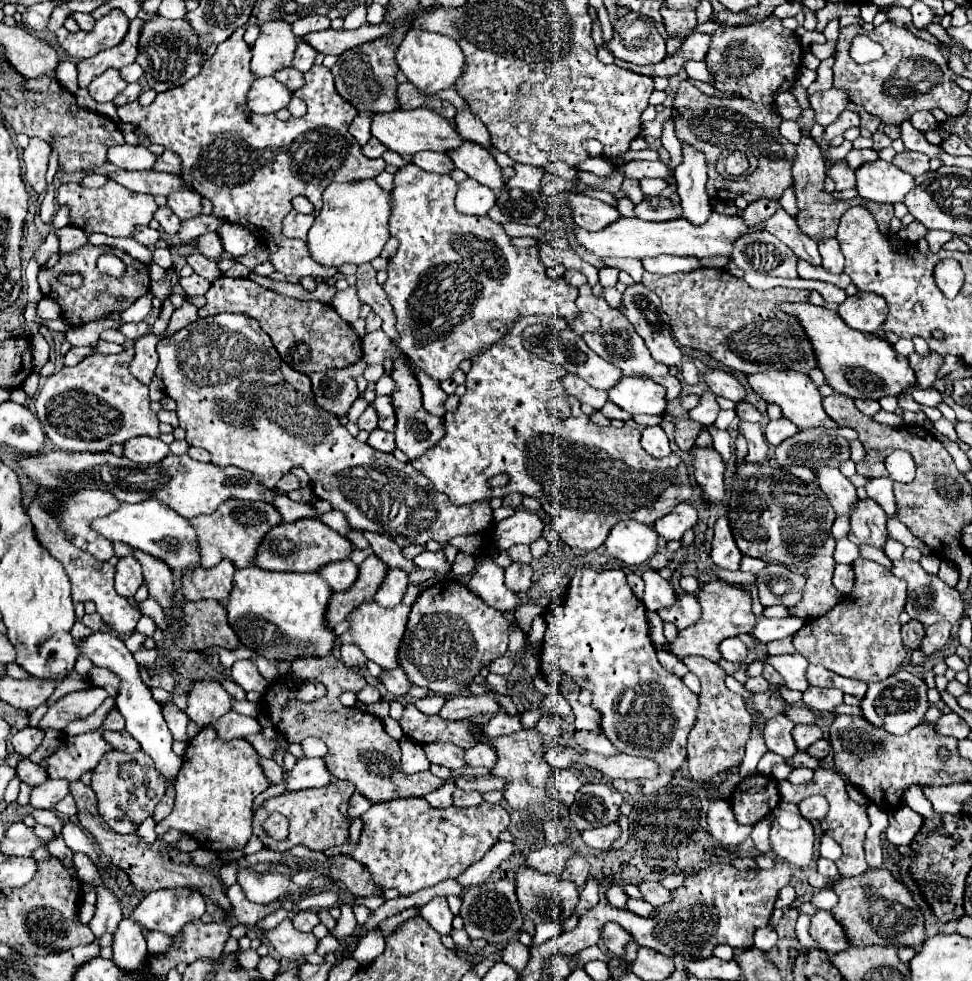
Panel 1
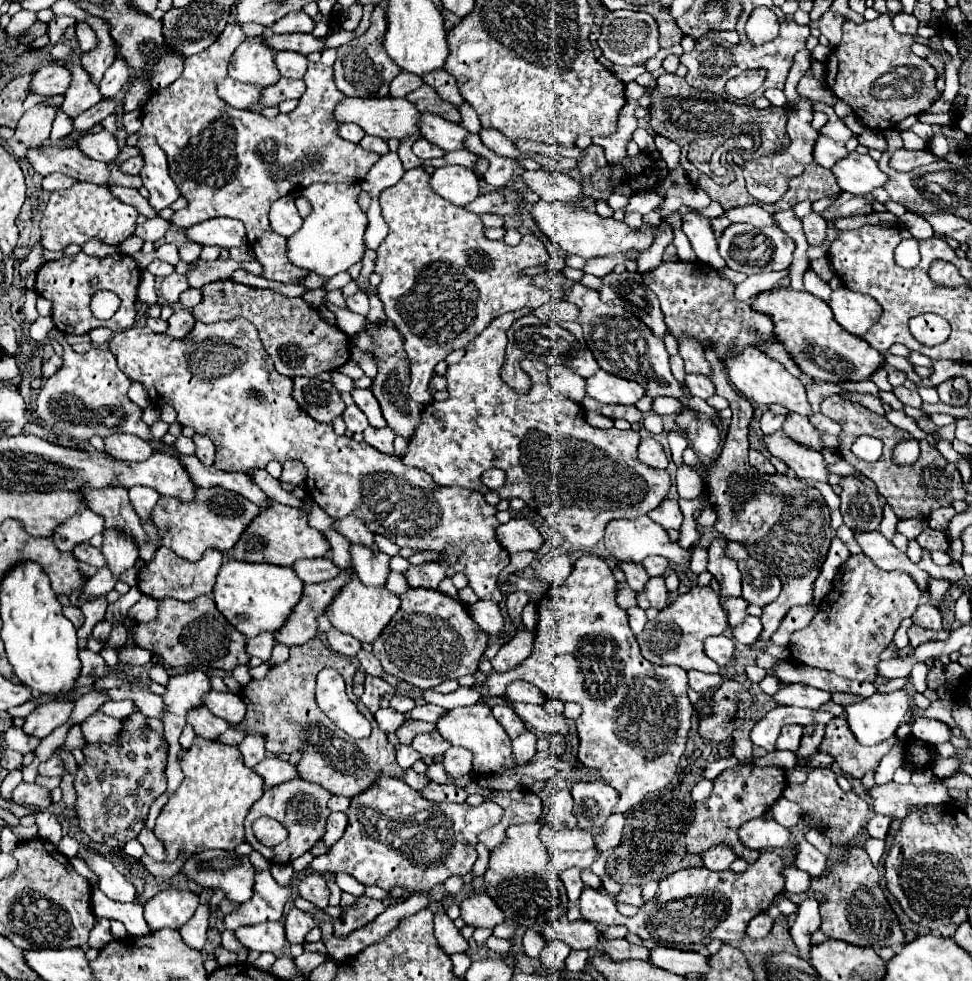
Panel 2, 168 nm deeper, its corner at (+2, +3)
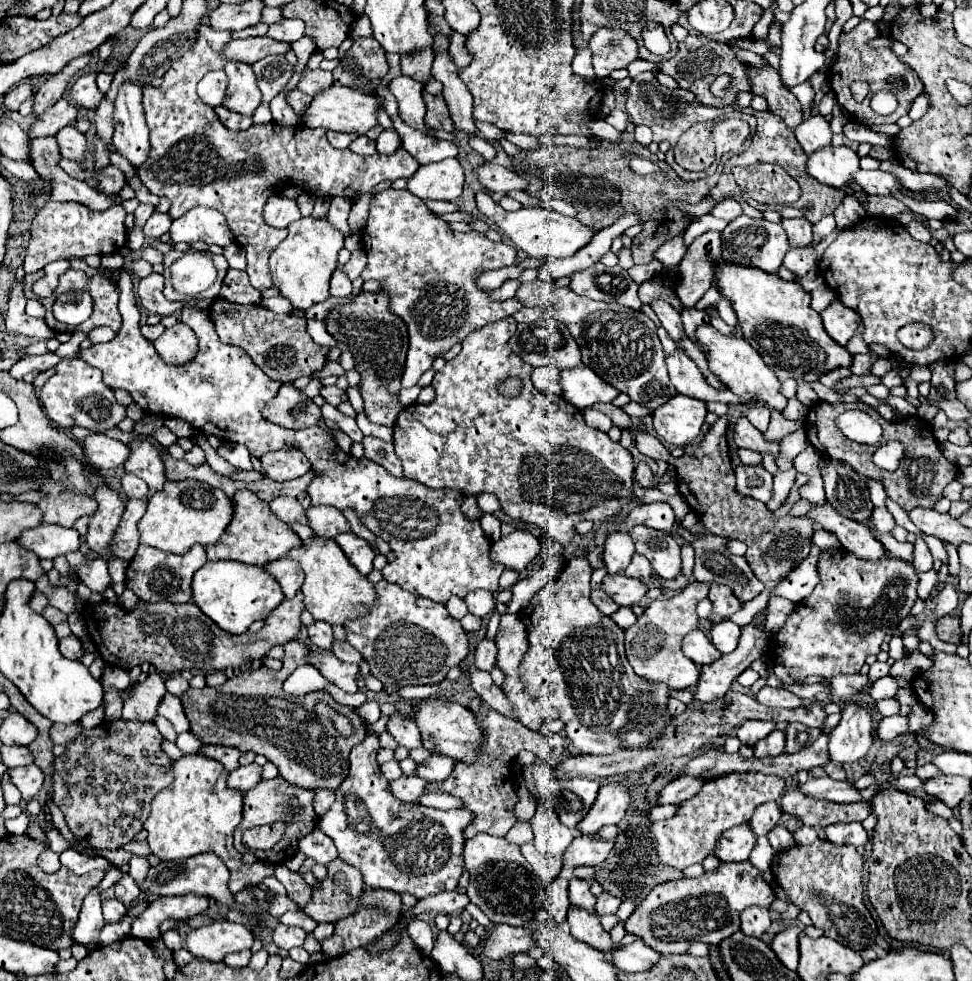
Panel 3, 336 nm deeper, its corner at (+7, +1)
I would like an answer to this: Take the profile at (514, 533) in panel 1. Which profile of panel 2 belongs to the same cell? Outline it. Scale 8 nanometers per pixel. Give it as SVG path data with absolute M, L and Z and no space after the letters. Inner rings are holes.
M510 519L496 529L500 545L508 553L516 551L538 551L542 547L542 535L528 519Z

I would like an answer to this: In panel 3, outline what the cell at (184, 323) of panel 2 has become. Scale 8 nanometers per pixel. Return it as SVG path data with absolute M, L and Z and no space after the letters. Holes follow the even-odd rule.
M181 321L175 327L169 327L153 345L157 347L157 353L165 359L165 363L171 365L185 365L193 361L199 351L193 329Z

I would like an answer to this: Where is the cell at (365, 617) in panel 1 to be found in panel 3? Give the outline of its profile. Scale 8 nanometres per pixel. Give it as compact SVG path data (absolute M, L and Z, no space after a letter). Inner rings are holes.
M311 537L303 541L301 547L293 549L291 555L305 571L305 583L301 587L305 595L303 603L317 621L327 621L331 625L343 625L345 619L361 617L365 615L365 611L369 611L369 607L373 607L375 603L373 583L369 583L367 577L363 577L349 563L349 559L345 559L345 553L341 551L341 547L337 547L333 539Z

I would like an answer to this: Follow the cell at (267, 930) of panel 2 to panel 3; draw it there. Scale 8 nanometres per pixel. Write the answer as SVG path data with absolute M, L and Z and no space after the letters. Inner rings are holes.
M227 919L213 921L205 927L193 929L185 937L185 949L197 957L213 963L221 963L225 955L251 949L253 933L243 925L231 923Z

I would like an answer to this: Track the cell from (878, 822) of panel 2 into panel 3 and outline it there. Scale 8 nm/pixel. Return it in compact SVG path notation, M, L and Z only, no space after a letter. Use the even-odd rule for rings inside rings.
M833 823L825 827L825 837L833 845L865 845L867 843L867 831L861 823Z

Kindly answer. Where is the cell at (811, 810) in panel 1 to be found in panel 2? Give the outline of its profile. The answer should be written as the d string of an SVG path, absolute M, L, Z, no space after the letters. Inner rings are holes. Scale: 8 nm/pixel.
M780 797L774 805L772 805L772 809L770 809L772 813L774 813L774 819L780 823L780 825L784 825L784 827L794 827L800 819L802 819L802 807L798 805L798 803L794 803L794 801L788 801L786 797Z

